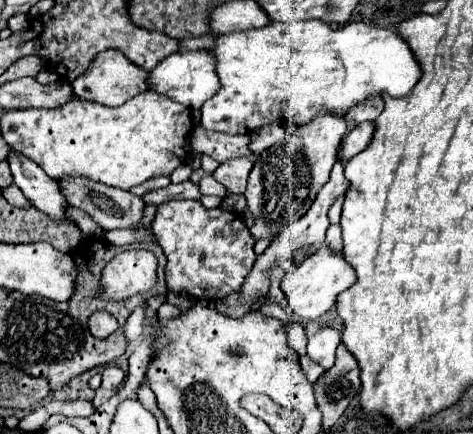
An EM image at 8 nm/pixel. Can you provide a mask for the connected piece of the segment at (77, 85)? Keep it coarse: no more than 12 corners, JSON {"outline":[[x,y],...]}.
{"outline":[[120,50],[96,54],[72,82],[84,100],[120,106],[148,90]]}

